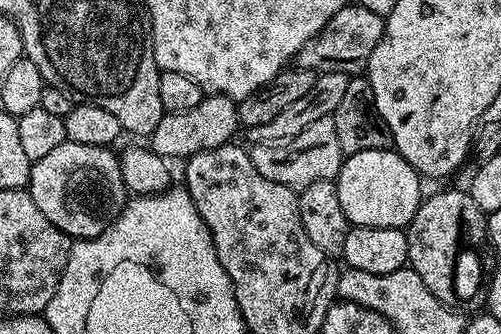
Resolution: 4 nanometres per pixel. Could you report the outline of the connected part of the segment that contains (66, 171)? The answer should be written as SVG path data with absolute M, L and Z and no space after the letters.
M66 141L63 145L32 160L28 192L39 205L43 217L51 221L70 240L94 239L99 237L121 214L127 202L127 192L121 161L108 147L79 145Z

